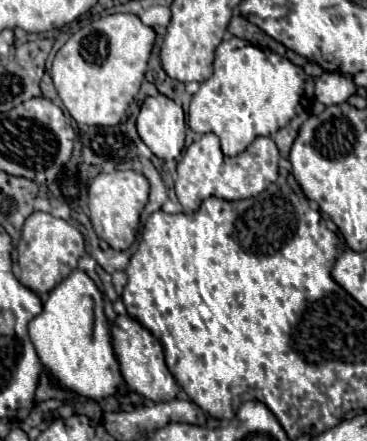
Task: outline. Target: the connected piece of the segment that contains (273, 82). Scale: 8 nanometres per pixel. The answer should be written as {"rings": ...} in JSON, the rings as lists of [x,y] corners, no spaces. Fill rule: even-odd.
{"rings":[[[239,37],[225,39],[215,51],[215,73],[203,81],[191,99],[189,127],[195,133],[215,133],[229,157],[243,153],[255,137],[273,135],[297,113],[308,111],[314,100],[313,77],[289,59],[263,51]]]}

